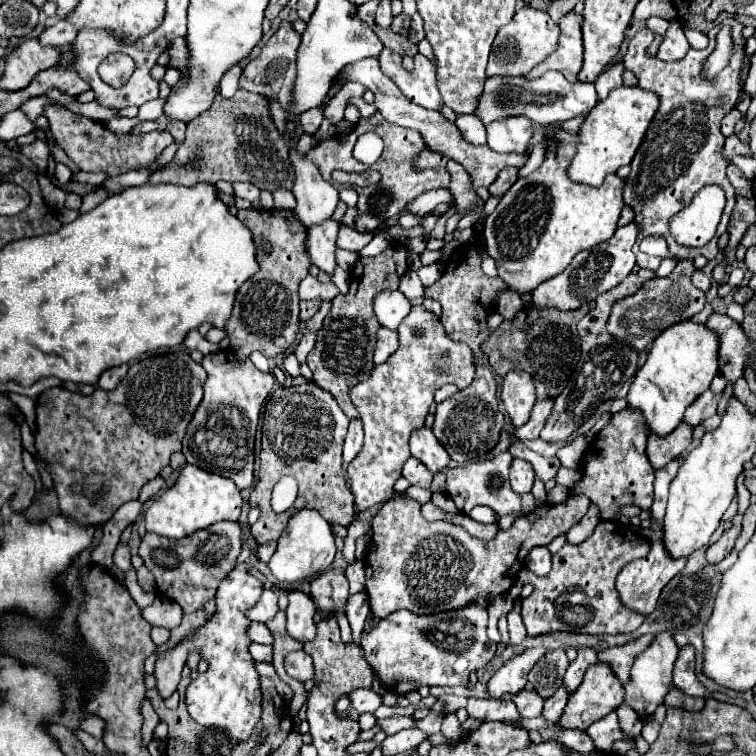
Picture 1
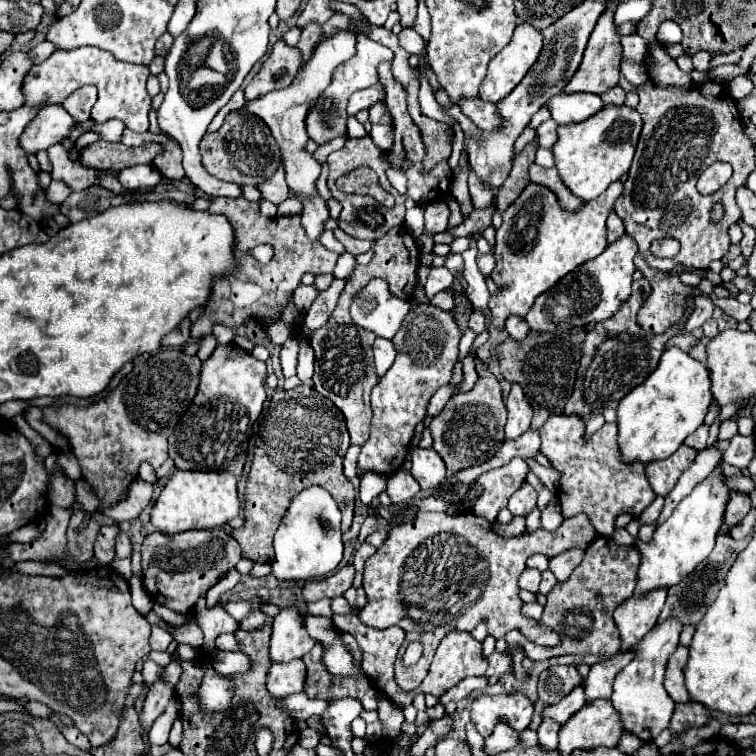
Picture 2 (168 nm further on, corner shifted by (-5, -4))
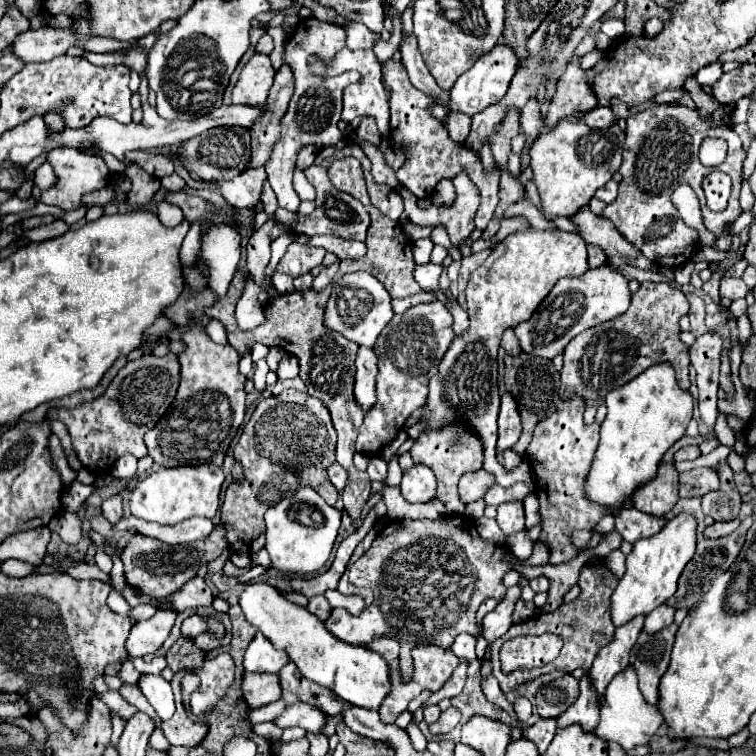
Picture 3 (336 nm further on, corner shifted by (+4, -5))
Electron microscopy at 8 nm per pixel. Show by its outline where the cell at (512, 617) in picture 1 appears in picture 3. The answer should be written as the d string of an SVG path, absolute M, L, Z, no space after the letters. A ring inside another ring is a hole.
M520 697L516 701L517 702L513 704L514 711L520 721L526 722L532 715L532 705L525 697Z

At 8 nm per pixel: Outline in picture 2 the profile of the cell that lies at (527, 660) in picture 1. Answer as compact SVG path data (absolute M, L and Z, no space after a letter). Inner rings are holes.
M478 695L472 703L470 719L482 737L492 735L494 727L504 721L516 731L524 731L532 721L532 703L520 695Z

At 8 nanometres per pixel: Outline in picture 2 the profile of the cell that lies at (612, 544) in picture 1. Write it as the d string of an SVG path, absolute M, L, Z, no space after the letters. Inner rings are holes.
M598 537L586 549L586 555L582 563L574 569L570 581L556 585L548 595L548 603L544 607L540 625L552 627L562 637L562 645L554 649L530 645L530 641L522 637L520 631L514 629L506 635L508 643L506 653L514 655L516 649L522 649L526 657L530 657L532 661L546 661L560 655L586 655L586 653L612 657L614 653L618 653L620 637L612 613L618 605L622 605L622 601L630 599L636 585L638 565L640 553L634 547L618 547L612 539Z

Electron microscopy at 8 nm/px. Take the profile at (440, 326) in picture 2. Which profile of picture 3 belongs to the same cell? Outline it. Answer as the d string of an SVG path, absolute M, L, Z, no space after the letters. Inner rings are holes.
M427 302L409 308L405 314L395 314L389 326L381 332L375 344L379 356L377 374L377 402L365 414L365 422L359 430L355 450L365 456L381 456L383 448L395 440L407 418L425 406L429 394L429 378L437 374L445 352L455 340L453 316L443 302Z

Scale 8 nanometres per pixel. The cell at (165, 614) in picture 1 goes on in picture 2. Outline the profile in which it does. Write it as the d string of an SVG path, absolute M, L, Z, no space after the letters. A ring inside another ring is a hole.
M130 577L128 579L130 581L130 595L132 595L132 605L142 613L142 615L146 615L150 609L152 609L152 601L148 599L148 593L146 593L146 589L144 589L144 585L142 585L142 581L138 579L138 577Z

